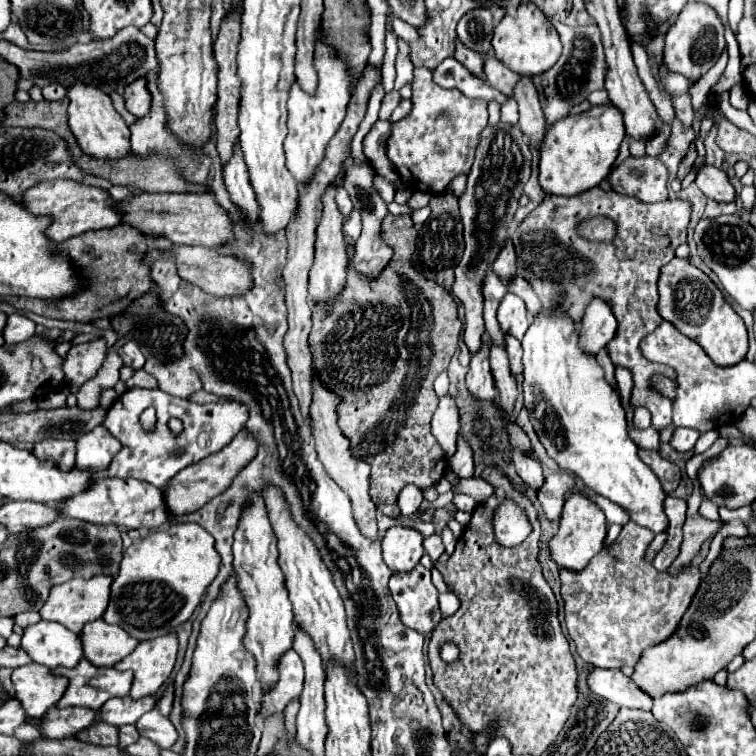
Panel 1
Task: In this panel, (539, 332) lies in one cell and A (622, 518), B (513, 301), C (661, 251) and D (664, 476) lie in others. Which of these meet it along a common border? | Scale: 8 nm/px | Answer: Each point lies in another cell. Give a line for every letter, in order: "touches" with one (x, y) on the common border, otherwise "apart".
A: touches (612, 501)
B: touches (526, 329)
C: touches (567, 309)
D: touches (650, 469)

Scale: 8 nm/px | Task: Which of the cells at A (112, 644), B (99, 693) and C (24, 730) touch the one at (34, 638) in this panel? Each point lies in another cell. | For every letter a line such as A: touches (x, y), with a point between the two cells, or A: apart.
A: touches (81, 645)
B: touches (68, 667)
C: apart

